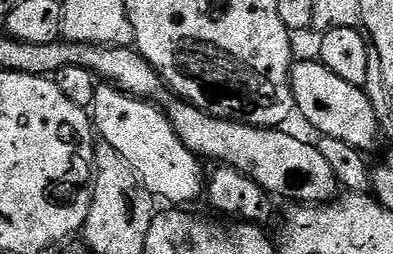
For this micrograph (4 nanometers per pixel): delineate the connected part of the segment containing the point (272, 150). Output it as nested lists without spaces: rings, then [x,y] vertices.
[[[169,96],[166,112],[178,139],[186,143],[186,147],[197,157],[216,161],[221,166],[229,169],[236,169],[240,173],[255,181],[265,193],[292,201],[288,203],[303,203],[306,205],[322,205],[337,196],[338,186],[334,171],[326,163],[322,156],[322,151],[316,149],[315,144],[310,140],[303,141],[300,137],[295,137],[292,133],[283,133],[285,130],[280,127],[261,127],[259,125],[245,125],[243,121],[227,121],[221,117],[213,117],[211,113],[205,113],[204,110],[192,105],[188,101],[181,101],[179,97]]]

